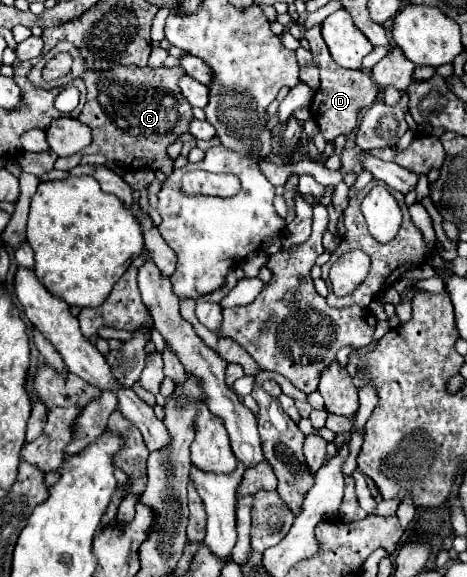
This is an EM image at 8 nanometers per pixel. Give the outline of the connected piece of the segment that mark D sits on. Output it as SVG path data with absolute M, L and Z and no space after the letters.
M320 26L308 28L304 32L304 38L310 42L310 52L312 52L314 60L320 64L320 90L312 98L310 112L312 112L314 120L318 122L320 132L324 134L324 138L328 142L332 142L338 134L348 134L356 128L360 112L374 102L374 98L378 94L378 86L372 82L372 78L366 72L348 70L348 68L342 68L334 62L334 58L328 52L326 42L322 40Z

